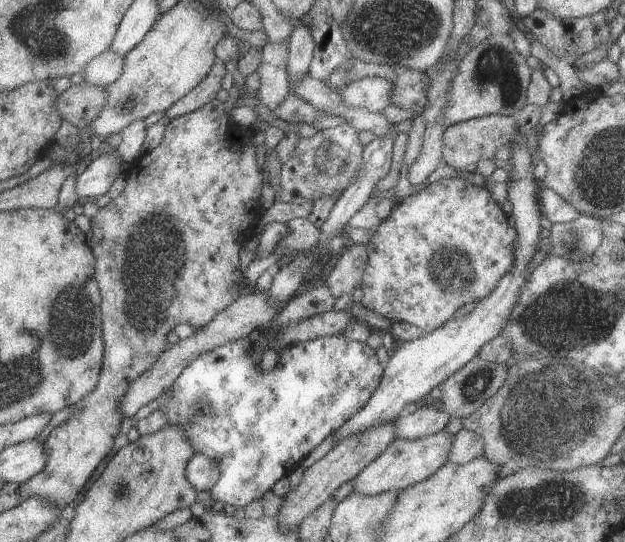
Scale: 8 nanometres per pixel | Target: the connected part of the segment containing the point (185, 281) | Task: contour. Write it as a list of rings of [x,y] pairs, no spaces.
[[[214,98],[210,103],[199,107],[196,111],[178,116],[168,120],[165,127],[164,137],[161,144],[151,151],[144,151],[138,159],[132,160],[132,163],[126,167],[123,193],[116,199],[111,200],[108,205],[101,207],[95,216],[91,218],[91,231],[86,232],[88,245],[94,252],[95,278],[102,294],[101,312],[103,316],[103,340],[105,345],[104,359],[99,377],[98,385],[87,395],[76,410],[70,414],[67,421],[60,423],[52,429],[48,439],[45,441],[49,458],[44,469],[29,479],[27,482],[19,485],[16,493],[20,494],[23,499],[30,496],[42,496],[48,501],[58,504],[60,507],[67,506],[68,503],[74,503],[74,499],[80,495],[80,491],[86,487],[98,465],[112,453],[114,449],[114,437],[120,433],[120,425],[125,415],[121,412],[121,399],[127,394],[129,385],[148,368],[151,368],[158,358],[171,346],[168,343],[168,333],[174,331],[178,324],[188,324],[193,328],[204,327],[215,315],[218,315],[223,309],[226,309],[235,299],[238,299],[242,293],[247,291],[244,274],[240,271],[240,258],[238,251],[242,246],[253,239],[258,233],[258,221],[260,214],[264,209],[262,198],[262,170],[256,158],[256,145],[254,136],[257,131],[251,127],[242,127],[237,124],[233,118],[227,114],[223,103]]]

